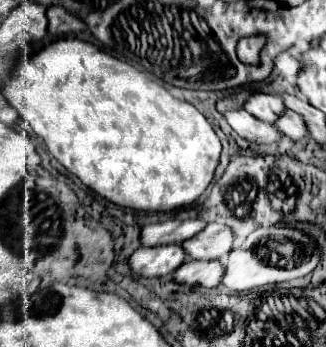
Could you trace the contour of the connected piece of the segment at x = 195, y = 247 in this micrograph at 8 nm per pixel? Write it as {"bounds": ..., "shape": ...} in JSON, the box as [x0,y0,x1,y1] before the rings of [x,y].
{"bounds":[181,224,233,260],"shape":[[[207,224],[197,236],[185,240],[181,246],[191,260],[219,260],[233,244],[233,232],[221,224]]]}

